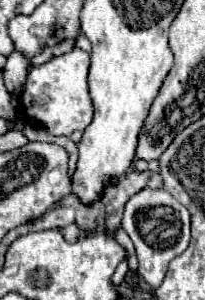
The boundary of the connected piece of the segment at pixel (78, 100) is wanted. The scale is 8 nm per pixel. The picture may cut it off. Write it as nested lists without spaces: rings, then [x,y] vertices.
[[[73,49],[61,57],[53,57],[41,67],[33,67],[21,93],[21,107],[29,123],[41,125],[49,135],[71,135],[73,131],[85,131],[93,121],[93,105],[87,87],[89,53]]]

